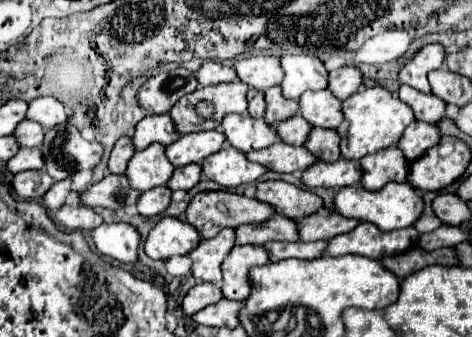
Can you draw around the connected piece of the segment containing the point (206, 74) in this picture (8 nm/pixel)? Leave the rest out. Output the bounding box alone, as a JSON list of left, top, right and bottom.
[195,61,237,85]

